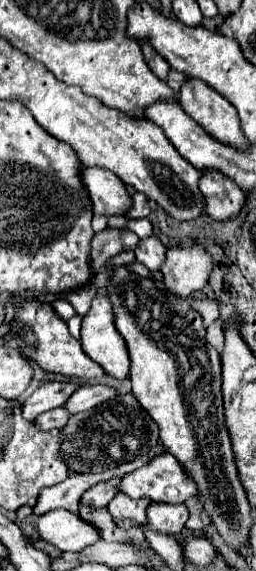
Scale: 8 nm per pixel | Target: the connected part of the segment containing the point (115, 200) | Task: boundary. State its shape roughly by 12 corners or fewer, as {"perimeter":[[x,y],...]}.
{"perimeter":[[82,167],[94,213],[124,215],[132,199],[102,167]]}

